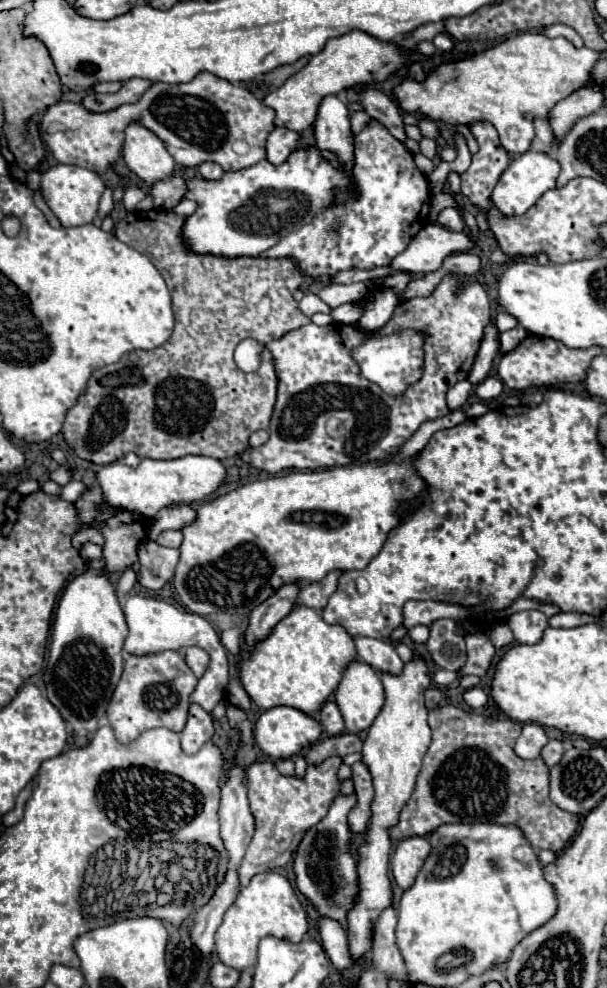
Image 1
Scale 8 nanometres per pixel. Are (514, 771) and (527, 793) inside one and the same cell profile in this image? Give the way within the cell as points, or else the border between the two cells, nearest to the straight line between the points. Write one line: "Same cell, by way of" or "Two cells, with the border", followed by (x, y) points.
Same cell, by way of (523, 783)

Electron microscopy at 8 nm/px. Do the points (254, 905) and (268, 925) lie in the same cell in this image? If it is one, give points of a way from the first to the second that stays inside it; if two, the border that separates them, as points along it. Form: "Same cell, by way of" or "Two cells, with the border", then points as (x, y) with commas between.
Same cell, by way of (260, 918)

